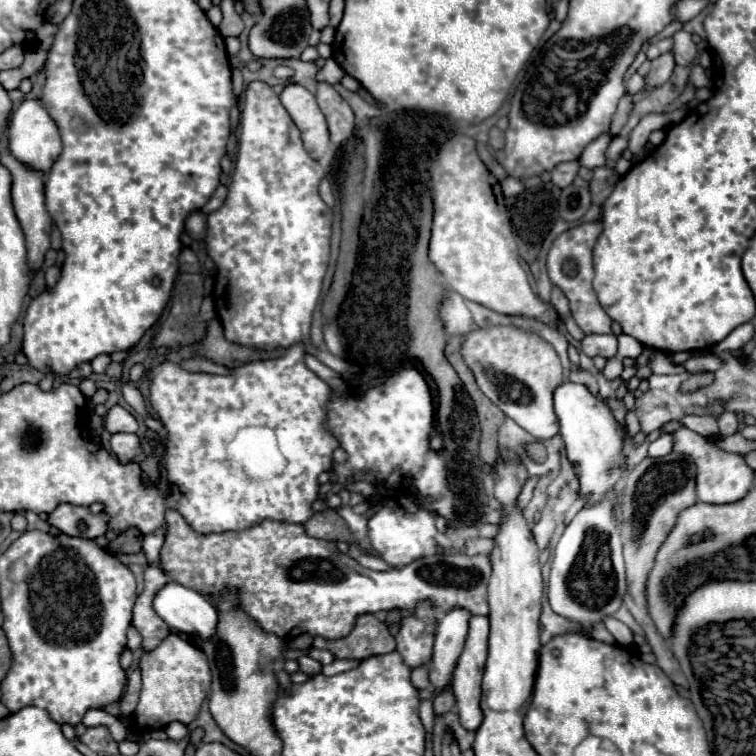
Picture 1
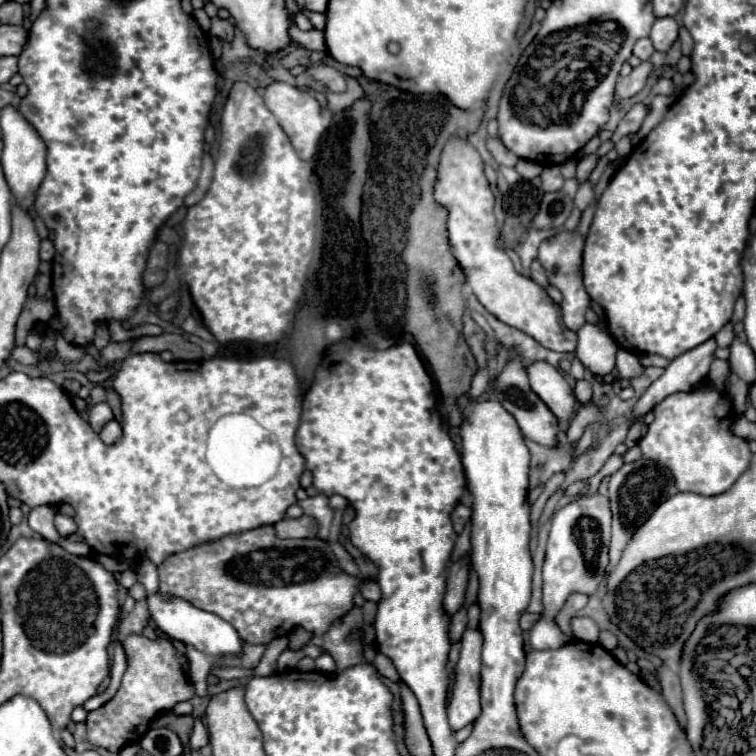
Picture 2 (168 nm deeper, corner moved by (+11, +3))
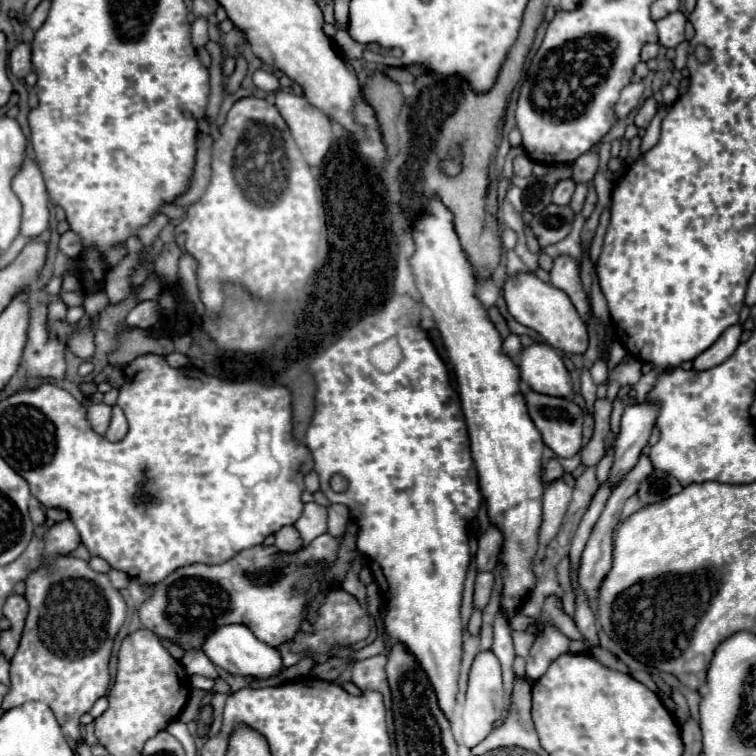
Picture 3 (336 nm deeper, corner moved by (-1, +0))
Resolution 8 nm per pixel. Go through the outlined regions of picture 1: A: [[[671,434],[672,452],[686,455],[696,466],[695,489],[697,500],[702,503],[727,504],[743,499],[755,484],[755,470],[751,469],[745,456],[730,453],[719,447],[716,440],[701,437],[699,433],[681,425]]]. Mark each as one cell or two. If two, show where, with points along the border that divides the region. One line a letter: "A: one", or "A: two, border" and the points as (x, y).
A: one

